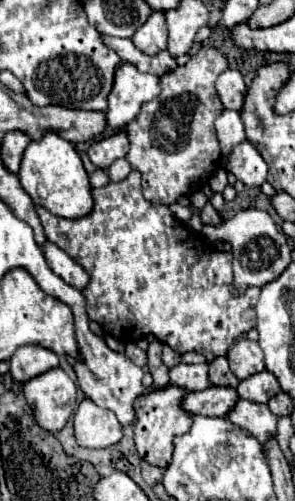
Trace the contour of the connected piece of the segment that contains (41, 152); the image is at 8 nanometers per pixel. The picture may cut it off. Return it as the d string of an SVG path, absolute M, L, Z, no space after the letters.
M53 132L45 134L45 138L41 138L39 142L31 142L25 148L21 170L19 170L19 180L25 192L33 198L33 202L37 206L47 208L55 216L77 220L89 214L95 206L93 196L91 196L93 188L89 182L89 174L83 168L79 152L75 150L71 142L63 140L61 136Z

